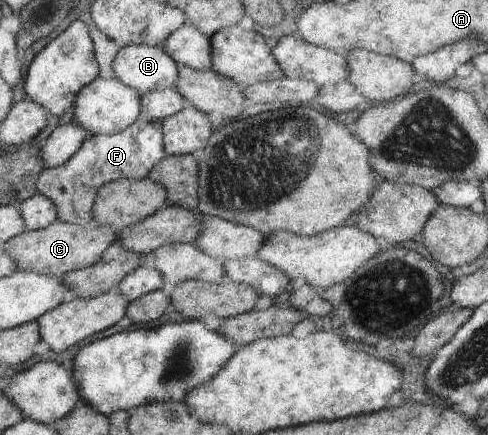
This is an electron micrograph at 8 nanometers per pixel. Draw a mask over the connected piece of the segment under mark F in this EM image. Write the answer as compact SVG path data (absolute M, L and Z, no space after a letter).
M137 120L121 133L89 136L65 165L41 173L36 187L37 193L54 201L58 209L58 219L62 222L96 225L93 207L99 188L123 177L135 180L149 178L151 170L167 159L167 156L163 130L157 129L152 121Z

